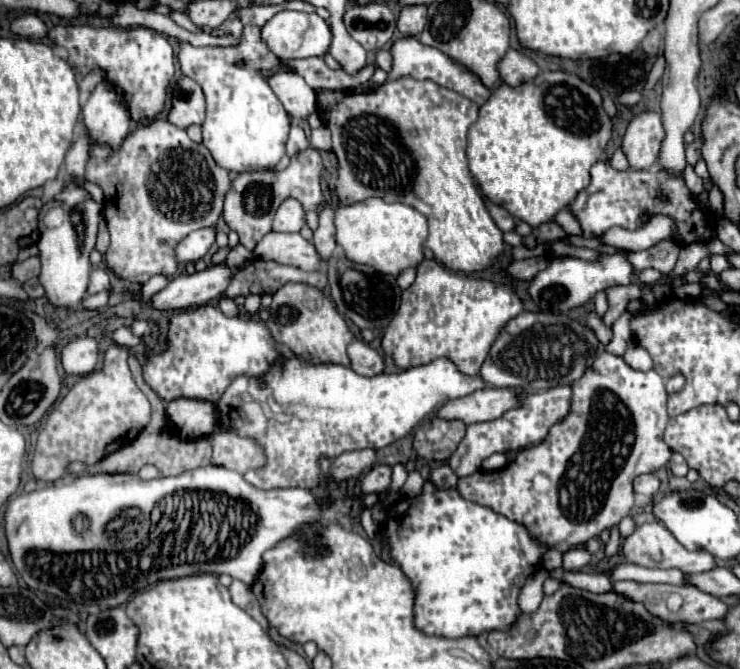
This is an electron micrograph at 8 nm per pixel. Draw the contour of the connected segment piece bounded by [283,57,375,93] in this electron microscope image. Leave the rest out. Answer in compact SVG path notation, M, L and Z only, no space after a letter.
M321 57L293 59L293 61L283 61L283 63L289 65L293 71L297 71L297 75L301 75L315 91L335 89L335 91L359 93L375 71L375 65L367 65L357 75L347 75L345 71L329 69Z

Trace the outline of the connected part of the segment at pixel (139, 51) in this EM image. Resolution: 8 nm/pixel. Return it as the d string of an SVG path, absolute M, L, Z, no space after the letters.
M57 25L49 31L49 37L69 51L69 63L77 73L87 75L97 67L105 69L107 81L129 99L131 119L151 121L165 107L175 80L175 53L161 33L145 27L97 29L89 25Z

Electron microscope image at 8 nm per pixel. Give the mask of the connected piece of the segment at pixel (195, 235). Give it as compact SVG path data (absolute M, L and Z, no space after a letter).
M205 227L189 233L179 245L177 245L177 261L197 261L207 255L209 247L215 243L215 227Z

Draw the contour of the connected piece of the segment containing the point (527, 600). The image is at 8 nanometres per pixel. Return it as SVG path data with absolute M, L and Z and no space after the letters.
M539 569L523 585L523 589L519 593L519 609L523 613L533 613L539 607L539 603L543 601L543 581L547 577L549 577L549 573L545 569Z

